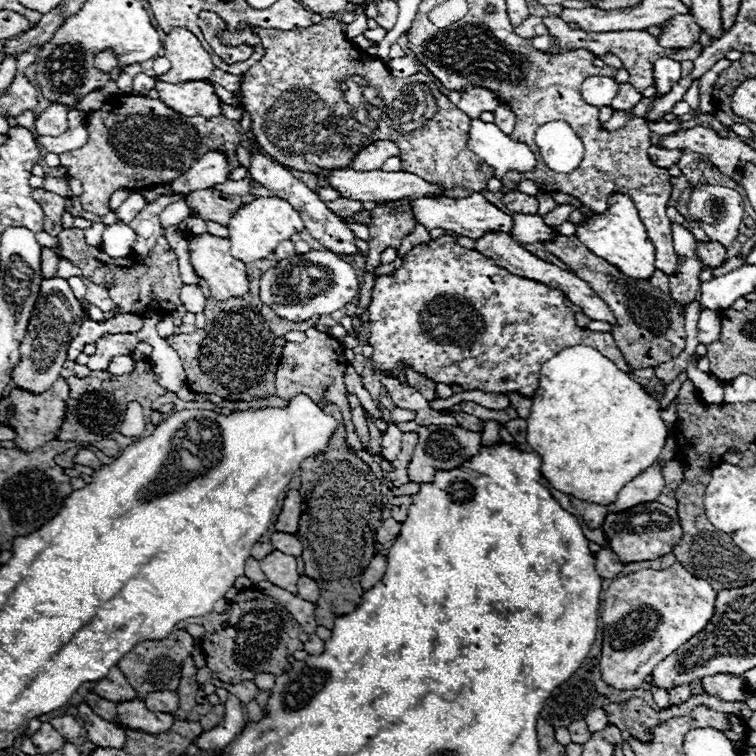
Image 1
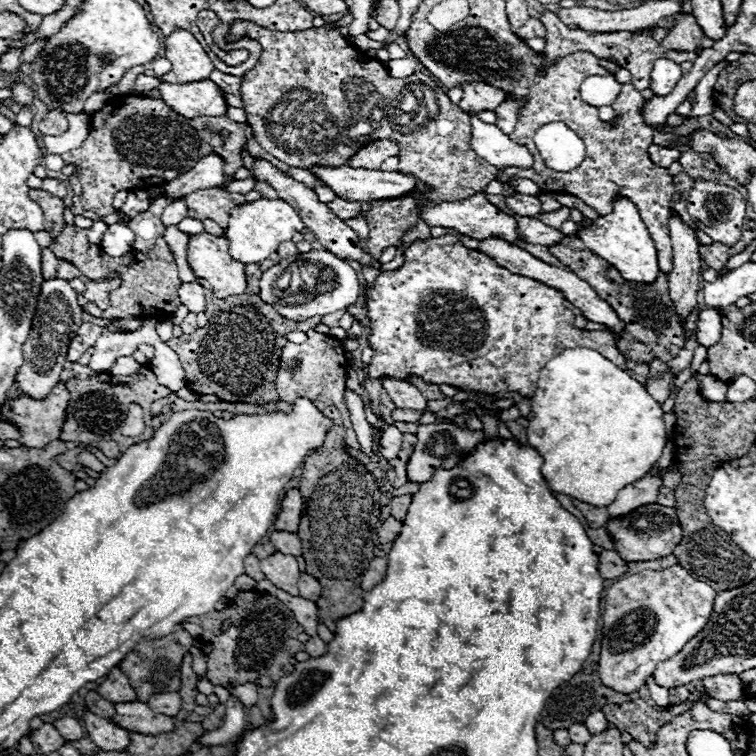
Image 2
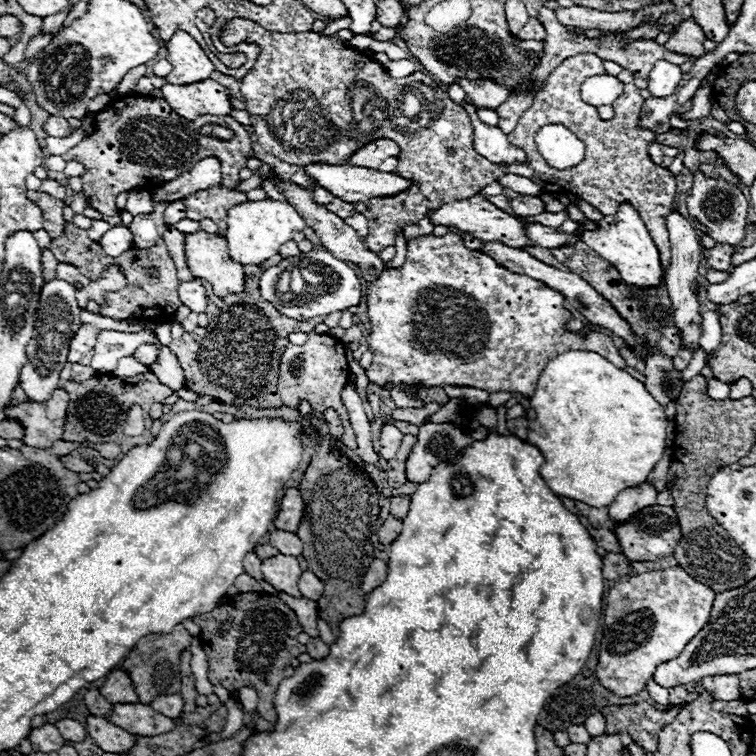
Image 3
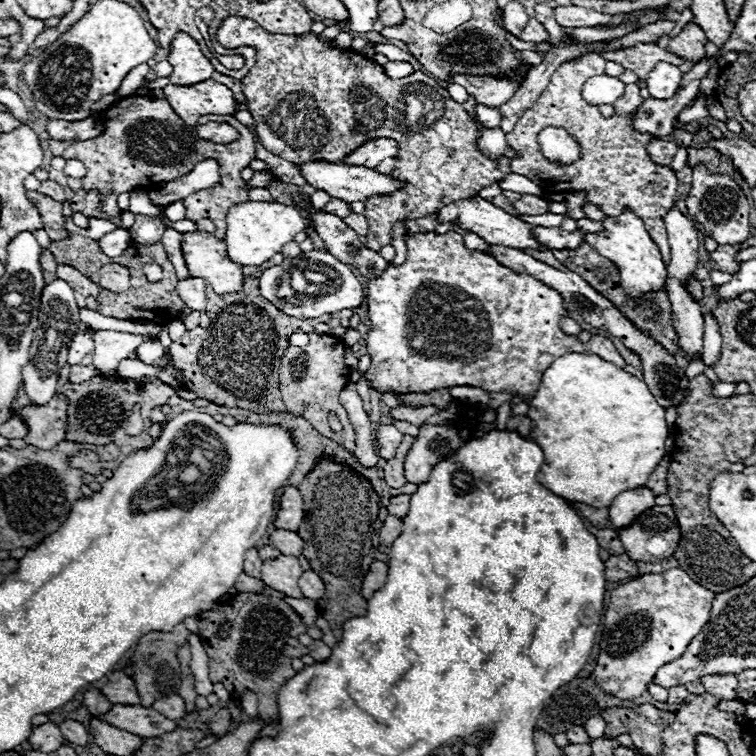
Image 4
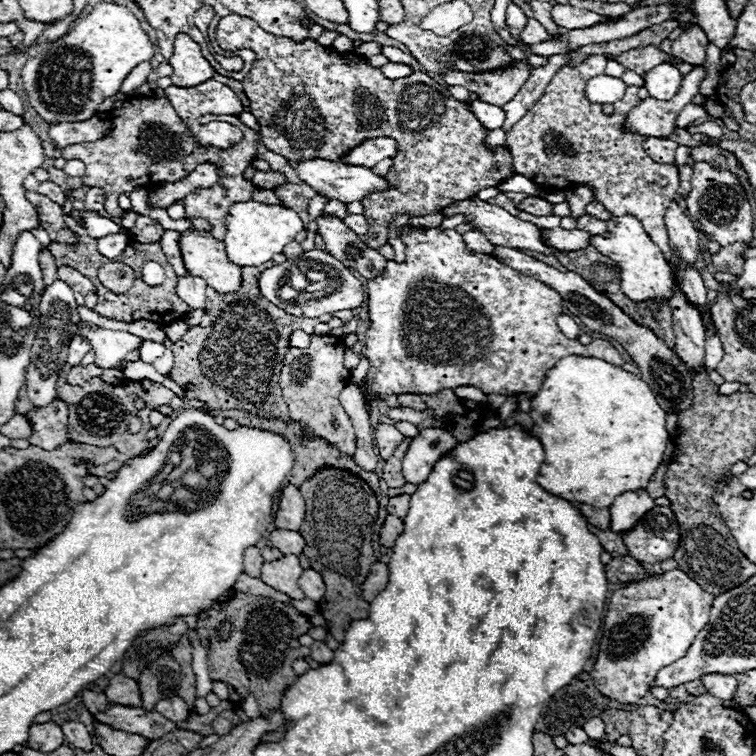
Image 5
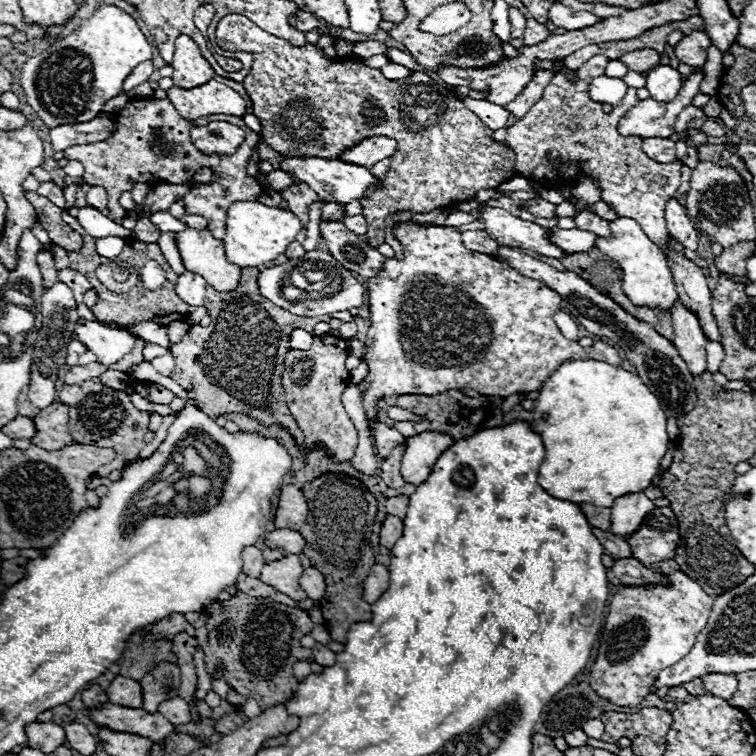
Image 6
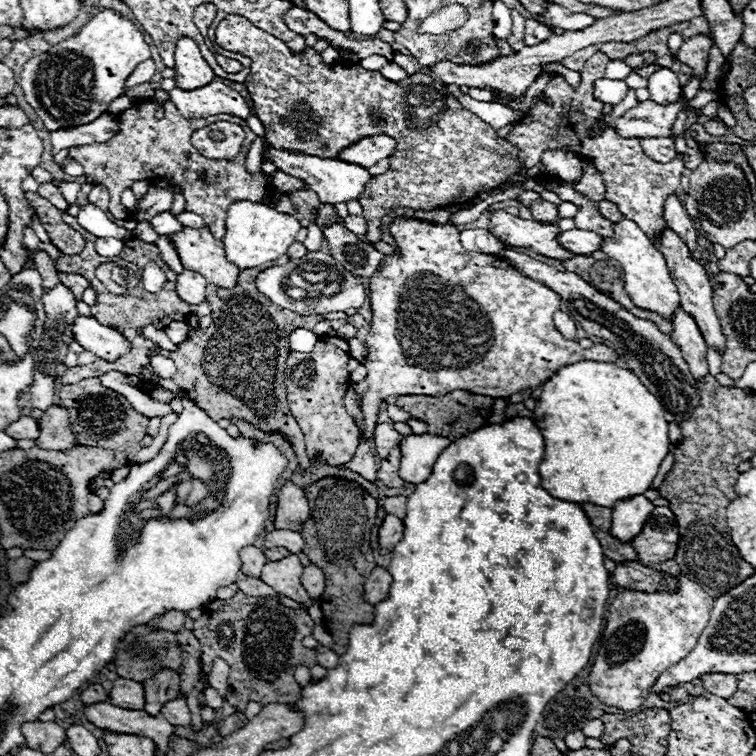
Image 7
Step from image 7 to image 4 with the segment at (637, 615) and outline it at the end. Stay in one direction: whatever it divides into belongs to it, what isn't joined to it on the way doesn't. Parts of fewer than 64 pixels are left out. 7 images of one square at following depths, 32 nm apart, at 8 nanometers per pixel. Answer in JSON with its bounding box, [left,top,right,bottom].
[592,568,714,700]

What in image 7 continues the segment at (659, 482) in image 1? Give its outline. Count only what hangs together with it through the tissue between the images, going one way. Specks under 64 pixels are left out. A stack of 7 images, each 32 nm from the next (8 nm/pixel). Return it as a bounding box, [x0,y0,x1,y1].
[610,494,654,544]

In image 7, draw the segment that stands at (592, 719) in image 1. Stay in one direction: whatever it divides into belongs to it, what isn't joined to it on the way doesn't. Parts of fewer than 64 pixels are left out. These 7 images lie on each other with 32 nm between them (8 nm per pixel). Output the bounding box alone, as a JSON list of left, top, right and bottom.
[582,720,604,738]

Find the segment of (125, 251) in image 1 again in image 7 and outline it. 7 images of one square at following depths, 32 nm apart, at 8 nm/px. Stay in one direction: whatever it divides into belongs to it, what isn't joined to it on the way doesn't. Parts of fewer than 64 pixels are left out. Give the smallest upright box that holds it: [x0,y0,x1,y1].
[96,238,124,258]

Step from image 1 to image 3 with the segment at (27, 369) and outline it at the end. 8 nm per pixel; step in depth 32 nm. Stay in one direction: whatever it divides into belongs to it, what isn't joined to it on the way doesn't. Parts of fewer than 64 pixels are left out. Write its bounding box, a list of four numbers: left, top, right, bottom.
[20,280,82,402]

